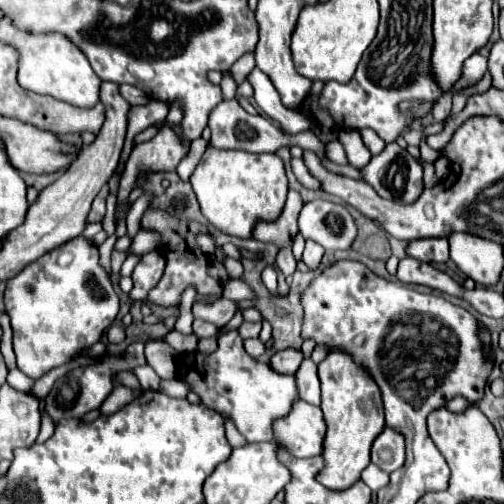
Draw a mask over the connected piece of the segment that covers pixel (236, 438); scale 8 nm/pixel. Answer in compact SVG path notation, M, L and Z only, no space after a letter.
M224 417L224 427L226 427L226 439L228 439L228 443L230 443L232 447L240 447L240 433L236 431L234 423Z

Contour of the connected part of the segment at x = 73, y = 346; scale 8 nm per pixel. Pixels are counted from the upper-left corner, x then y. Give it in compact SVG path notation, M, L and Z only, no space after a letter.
M84 237L46 253L42 261L10 279L4 301L14 331L18 369L34 381L100 341L120 309L110 277L98 263L98 249Z

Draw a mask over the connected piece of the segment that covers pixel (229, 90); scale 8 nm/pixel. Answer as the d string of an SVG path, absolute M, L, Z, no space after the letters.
M224 77L224 79L222 79L220 89L222 89L222 99L224 99L224 101L230 101L230 99L236 97L236 83L234 83L230 77Z

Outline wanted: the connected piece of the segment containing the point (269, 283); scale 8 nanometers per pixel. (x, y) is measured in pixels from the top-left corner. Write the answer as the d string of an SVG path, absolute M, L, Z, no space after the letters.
M268 265L268 267L264 269L264 273L262 273L262 281L264 281L264 285L268 287L271 296L277 293L277 274L278 270L273 265Z

